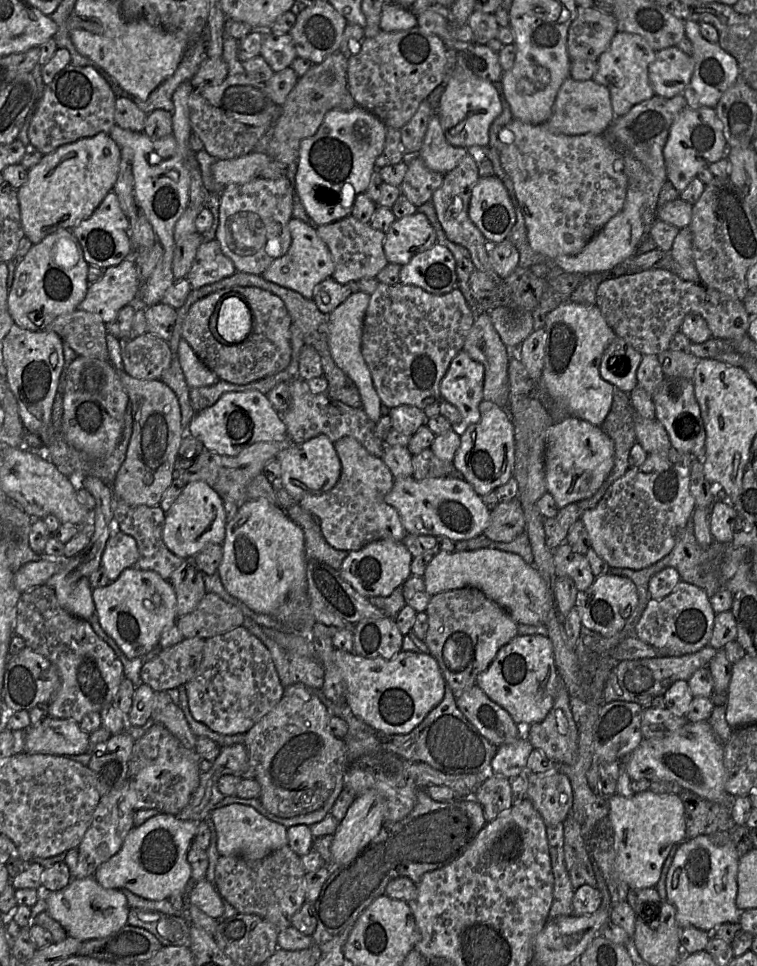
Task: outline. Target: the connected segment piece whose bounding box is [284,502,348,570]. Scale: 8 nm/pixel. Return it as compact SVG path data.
M293 502L284 511L303 530L306 562L307 559L314 558L340 570L348 551L338 550L329 545L321 532L317 519L297 502Z

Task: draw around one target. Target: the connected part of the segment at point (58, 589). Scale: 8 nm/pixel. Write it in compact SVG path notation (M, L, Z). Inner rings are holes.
M85 475L81 480L76 480L79 487L85 488L95 499L95 506L91 511L91 522L93 524L93 534L86 547L71 558L47 557L40 554L42 559L54 562L62 562L63 567L60 571L51 576L46 584L55 591L59 604L69 613L89 621L89 618L96 612L93 600L89 577L92 572L101 566L102 555L110 537L110 522L113 519L112 512L112 488L111 485L92 475Z

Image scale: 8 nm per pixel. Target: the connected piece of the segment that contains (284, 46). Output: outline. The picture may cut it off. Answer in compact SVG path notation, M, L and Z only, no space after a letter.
M269 30L264 32L260 55L274 73L290 67L293 60L297 57L289 33L286 35L275 35Z

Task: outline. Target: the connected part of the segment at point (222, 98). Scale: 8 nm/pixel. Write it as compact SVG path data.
M246 74L228 75L221 84L216 86L194 88L188 105L192 132L201 139L204 150L219 160L236 159L251 153L261 137L275 124L281 108L271 100L264 83L255 81Z

